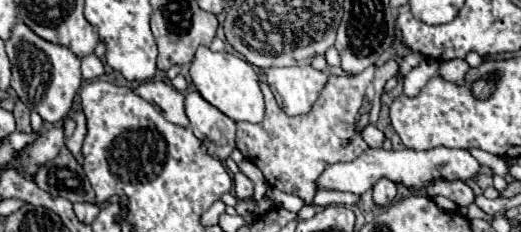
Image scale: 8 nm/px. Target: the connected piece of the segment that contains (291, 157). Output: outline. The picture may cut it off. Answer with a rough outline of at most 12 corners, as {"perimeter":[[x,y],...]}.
{"perimeter":[[331,74],[313,112],[269,86],[237,148],[269,186],[313,204],[317,178],[367,148],[355,122],[373,80]]}

